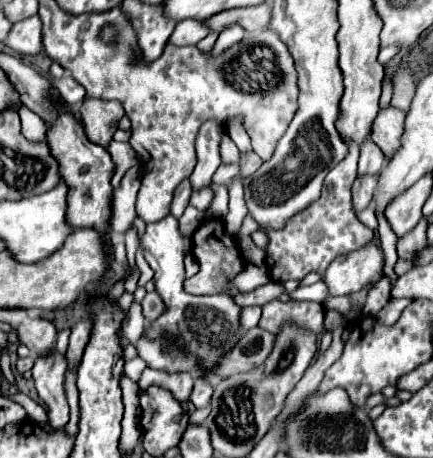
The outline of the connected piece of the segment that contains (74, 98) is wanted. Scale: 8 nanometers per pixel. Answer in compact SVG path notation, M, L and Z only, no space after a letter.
M64 75L60 79L54 80L52 84L69 105L78 104L85 97L85 89L71 76Z

